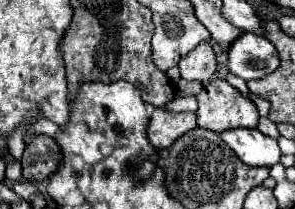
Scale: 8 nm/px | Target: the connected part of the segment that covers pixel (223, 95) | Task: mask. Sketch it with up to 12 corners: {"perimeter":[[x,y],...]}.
{"perimeter":[[225,79],[197,95],[197,125],[223,133],[259,123],[257,107]]}

